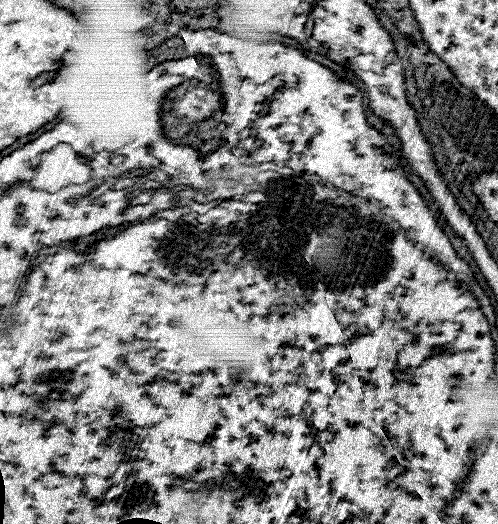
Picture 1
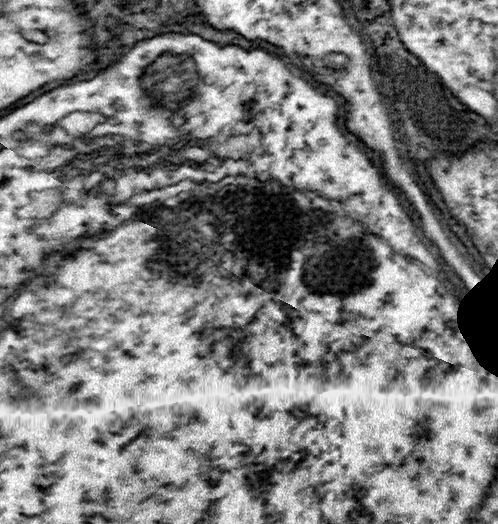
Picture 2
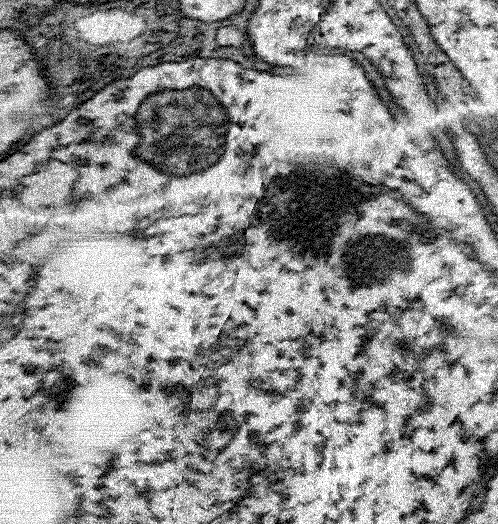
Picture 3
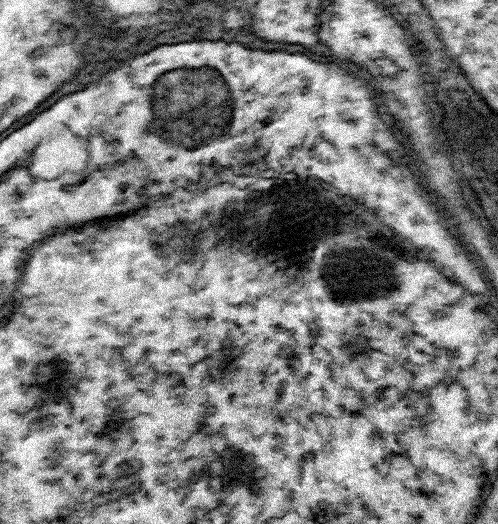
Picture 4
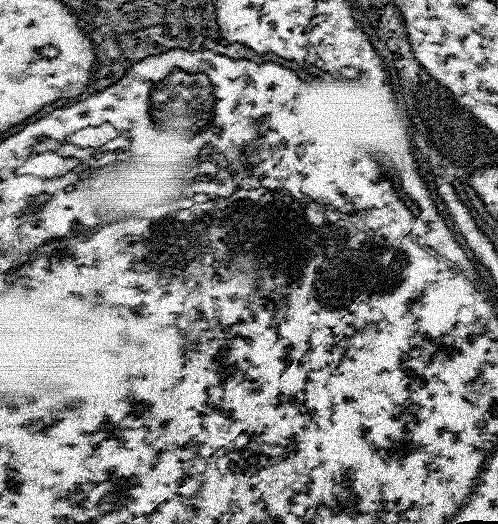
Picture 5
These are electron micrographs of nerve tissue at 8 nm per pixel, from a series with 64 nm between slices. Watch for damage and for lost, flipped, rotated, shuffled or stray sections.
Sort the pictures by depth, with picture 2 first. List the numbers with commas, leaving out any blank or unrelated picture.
2, 5, 1, 4, 3

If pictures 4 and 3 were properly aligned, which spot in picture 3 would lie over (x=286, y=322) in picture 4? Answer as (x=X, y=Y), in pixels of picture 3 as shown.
(x=300, y=310)

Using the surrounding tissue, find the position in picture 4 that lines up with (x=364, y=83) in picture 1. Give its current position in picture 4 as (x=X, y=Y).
(x=372, y=88)

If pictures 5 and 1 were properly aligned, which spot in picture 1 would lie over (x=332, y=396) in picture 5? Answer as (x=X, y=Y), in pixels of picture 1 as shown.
(x=330, y=417)

